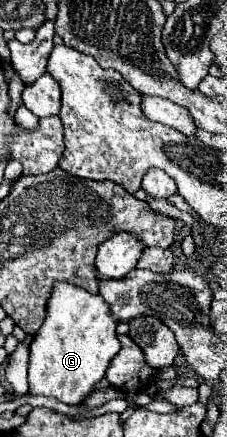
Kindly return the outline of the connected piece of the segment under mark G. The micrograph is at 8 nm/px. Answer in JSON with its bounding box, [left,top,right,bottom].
[29,283,119,405]

